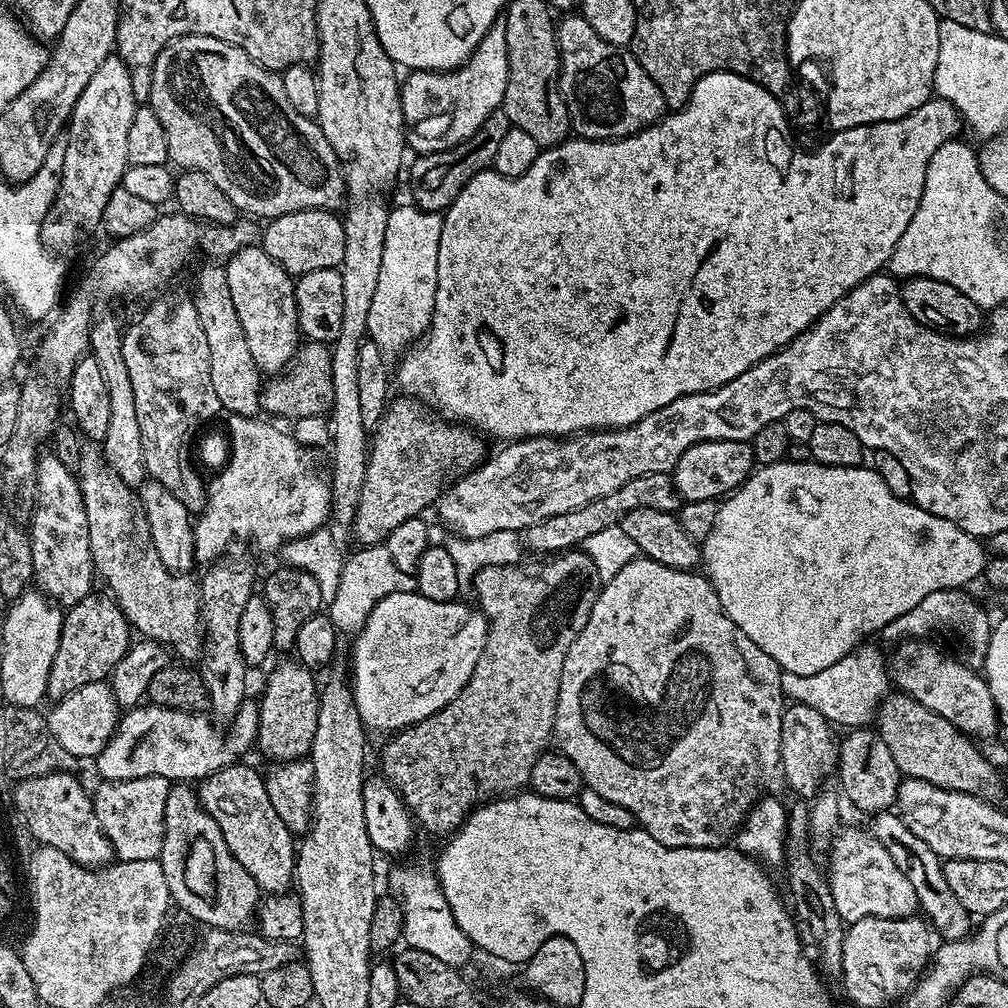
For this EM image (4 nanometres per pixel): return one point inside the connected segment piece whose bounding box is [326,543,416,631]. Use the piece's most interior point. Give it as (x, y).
(370, 574)

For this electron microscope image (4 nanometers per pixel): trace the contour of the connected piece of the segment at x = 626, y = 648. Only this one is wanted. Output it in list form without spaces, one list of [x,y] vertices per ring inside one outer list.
[[[637,558],[628,562],[626,566],[623,566],[622,570],[618,571],[618,574],[614,574],[609,580],[603,581],[601,590],[594,602],[594,610],[590,610],[590,618],[586,622],[586,626],[574,638],[574,642],[566,654],[566,662],[562,666],[562,682],[558,690],[558,702],[556,703],[554,740],[555,743],[560,743],[558,748],[562,755],[570,758],[570,762],[574,762],[574,766],[578,766],[578,774],[581,781],[590,790],[602,794],[602,798],[607,798],[610,802],[618,802],[618,806],[626,806],[626,810],[630,810],[633,821],[639,827],[643,828],[645,832],[648,832],[650,838],[662,842],[662,846],[666,846],[667,848],[719,848],[727,845],[735,837],[740,825],[744,823],[745,816],[752,809],[752,805],[761,799],[762,791],[760,792],[760,787],[764,784],[764,775],[767,772],[777,771],[780,768],[782,714],[786,707],[786,697],[782,690],[782,682],[780,681],[781,671],[782,669],[774,662],[774,658],[770,658],[770,654],[766,654],[754,642],[750,642],[750,638],[746,638],[746,634],[742,634],[742,630],[738,625],[726,615],[720,601],[720,593],[714,590],[714,586],[708,581],[707,575],[701,574],[696,570],[662,566],[658,562],[647,558]]]

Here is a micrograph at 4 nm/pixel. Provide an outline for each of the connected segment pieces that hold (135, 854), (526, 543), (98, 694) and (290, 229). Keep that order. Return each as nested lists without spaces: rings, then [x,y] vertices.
[[[161,776],[97,783],[92,805],[117,861],[154,860],[162,850],[166,794],[170,782]]]
[[[655,472],[634,478],[626,482],[619,490],[606,494],[606,498],[594,498],[586,506],[578,510],[570,510],[566,514],[554,514],[554,518],[546,518],[534,526],[525,528],[522,533],[523,547],[530,553],[544,552],[540,554],[559,554],[575,549],[583,545],[586,538],[598,533],[612,524],[619,524],[621,518],[630,510],[639,508],[657,508],[660,512],[675,513],[681,507],[682,497],[676,491],[673,477],[666,472]]]
[[[98,681],[82,686],[66,698],[55,701],[52,710],[46,714],[48,729],[54,734],[62,748],[77,760],[95,759],[106,742],[111,738],[119,724],[120,707],[113,696],[107,681]]]
[[[311,208],[273,216],[262,228],[263,250],[293,278],[310,274],[310,270],[339,268],[346,254],[346,234],[343,219],[336,215],[335,211],[326,208]]]

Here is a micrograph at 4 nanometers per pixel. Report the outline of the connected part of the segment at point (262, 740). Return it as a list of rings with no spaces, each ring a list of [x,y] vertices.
[[[299,662],[280,664],[268,676],[264,684],[264,697],[259,697],[258,730],[256,744],[272,762],[302,760],[311,753],[314,730],[318,730],[318,706],[320,693],[318,680]]]

